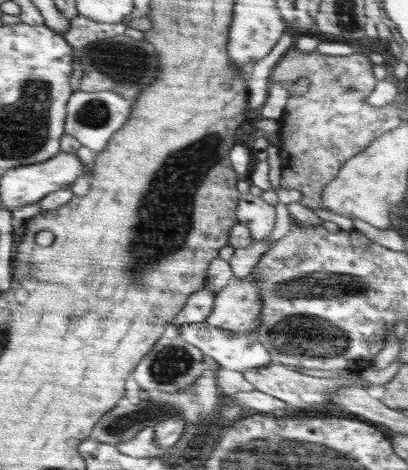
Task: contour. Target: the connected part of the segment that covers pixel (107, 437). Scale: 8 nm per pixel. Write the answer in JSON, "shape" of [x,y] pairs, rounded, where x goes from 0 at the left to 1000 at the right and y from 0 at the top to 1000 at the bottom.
{"shape":[[[507,783],[502,794],[480,811],[466,828],[431,832],[431,836],[402,836],[387,832],[360,851],[348,851],[338,860],[324,860],[314,847],[297,847],[279,870],[262,874],[245,889],[245,898],[230,909],[223,930],[243,943],[279,947],[284,953],[304,938],[314,940],[326,934],[355,909],[382,911],[397,896],[417,889],[422,881],[446,881],[453,891],[453,913],[461,902],[495,896],[520,872],[537,868],[544,860],[542,834],[532,823],[529,800]]]}

